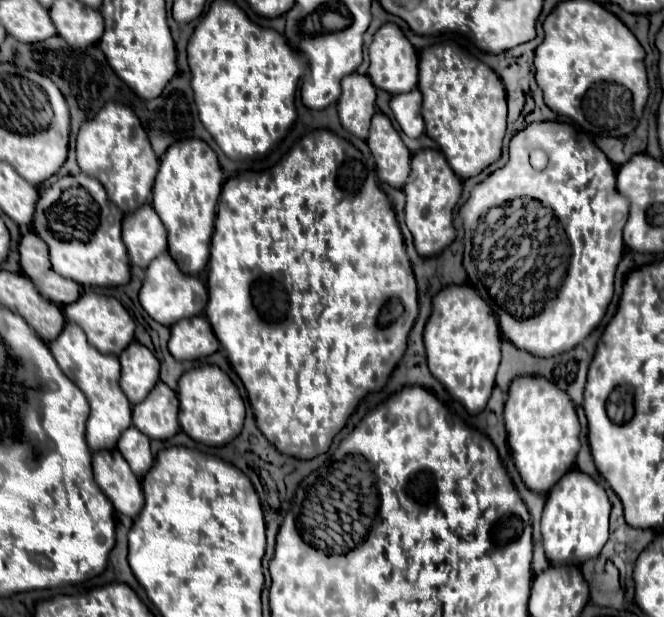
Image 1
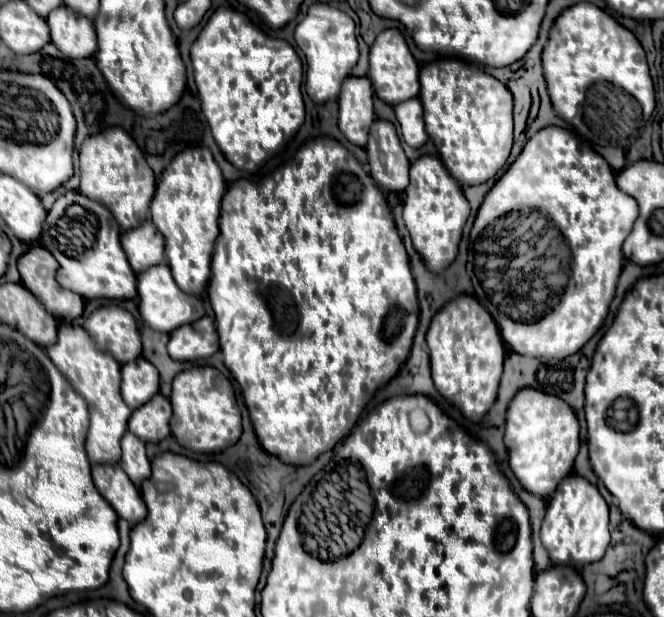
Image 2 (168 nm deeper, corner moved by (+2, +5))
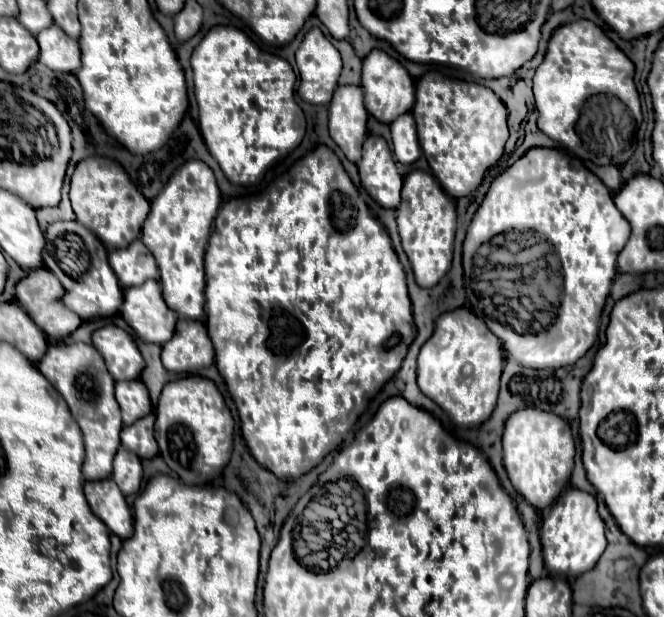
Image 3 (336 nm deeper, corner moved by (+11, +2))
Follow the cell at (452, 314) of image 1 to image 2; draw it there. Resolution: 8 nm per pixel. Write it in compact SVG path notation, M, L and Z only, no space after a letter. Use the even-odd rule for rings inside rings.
M459 295L433 317L433 323L427 331L427 347L437 391L455 403L467 419L479 421L497 397L505 357L503 339L489 311L485 311L475 297Z

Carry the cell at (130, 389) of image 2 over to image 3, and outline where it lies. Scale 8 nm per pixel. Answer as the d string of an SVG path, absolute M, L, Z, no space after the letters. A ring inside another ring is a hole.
M140 380L116 382L116 400L122 408L124 426L130 426L132 422L136 422L152 412L152 402L150 402L148 390Z

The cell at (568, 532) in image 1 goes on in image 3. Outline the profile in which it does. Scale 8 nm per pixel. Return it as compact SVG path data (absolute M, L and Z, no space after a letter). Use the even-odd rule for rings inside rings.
M568 488L548 508L542 520L542 554L544 566L554 576L576 578L596 566L606 548L604 520L598 514L596 498L578 488Z

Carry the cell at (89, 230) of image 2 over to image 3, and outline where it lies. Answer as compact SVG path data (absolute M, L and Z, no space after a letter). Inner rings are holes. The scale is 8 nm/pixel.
M54 222L46 230L46 250L44 250L44 266L60 280L64 286L62 302L80 316L80 320L92 318L108 318L120 312L122 302L122 286L108 266L108 252L104 244L86 230L80 222Z

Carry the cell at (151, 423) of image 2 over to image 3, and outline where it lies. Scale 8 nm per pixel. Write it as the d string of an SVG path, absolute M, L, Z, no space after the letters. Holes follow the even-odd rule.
M148 414L132 426L124 426L120 440L126 450L132 450L138 458L154 458L158 454L158 444L154 440L154 414Z

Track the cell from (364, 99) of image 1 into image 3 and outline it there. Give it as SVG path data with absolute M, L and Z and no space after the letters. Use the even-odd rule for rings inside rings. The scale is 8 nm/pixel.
M338 86L330 102L328 134L344 152L350 162L360 160L362 144L366 138L364 94L360 86Z

